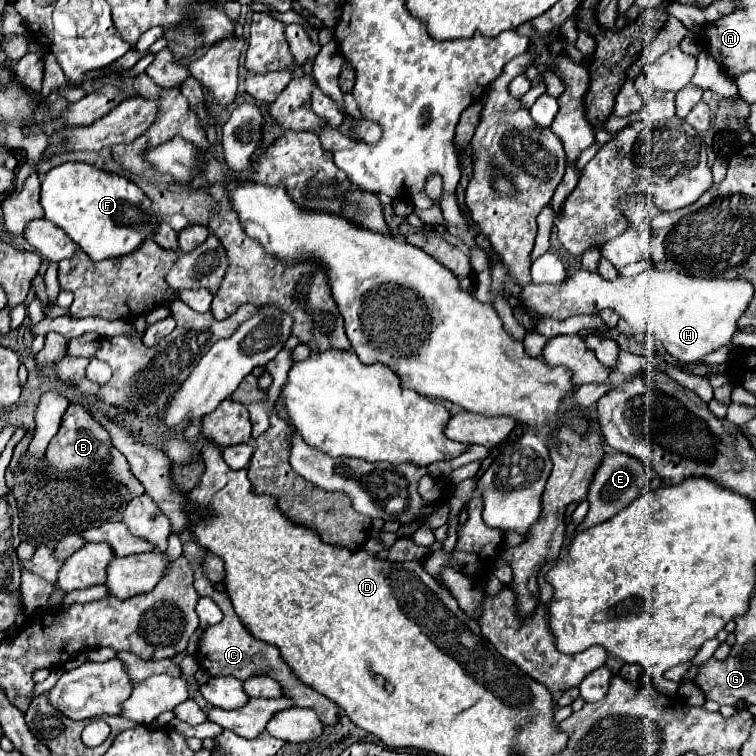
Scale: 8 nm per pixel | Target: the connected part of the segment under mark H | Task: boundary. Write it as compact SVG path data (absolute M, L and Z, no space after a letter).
M649 268L633 278L617 278L613 282L603 280L597 272L577 270L573 276L567 276L561 284L527 284L521 290L523 302L537 314L563 320L575 314L595 314L603 308L613 308L619 312L619 316L635 330L645 332L647 336L655 336L663 348L679 362L699 362L705 354L731 344L733 334L737 332L737 320L747 310L747 304L751 304L751 296L755 294L755 286L749 280L735 278L735 280L723 280L723 278L697 278L687 276L677 270L657 270Z

